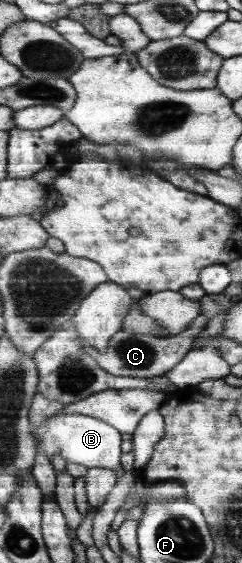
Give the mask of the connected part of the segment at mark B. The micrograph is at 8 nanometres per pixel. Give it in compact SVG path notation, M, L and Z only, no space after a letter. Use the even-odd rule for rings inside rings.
M63 412L50 418L41 428L34 430L34 434L42 442L43 448L50 456L57 457L61 453L69 464L85 465L89 468L107 467L113 468L119 473L119 479L127 475L123 468L123 445L125 436L123 431L113 426L110 422L95 418L87 414L77 414L76 412Z

